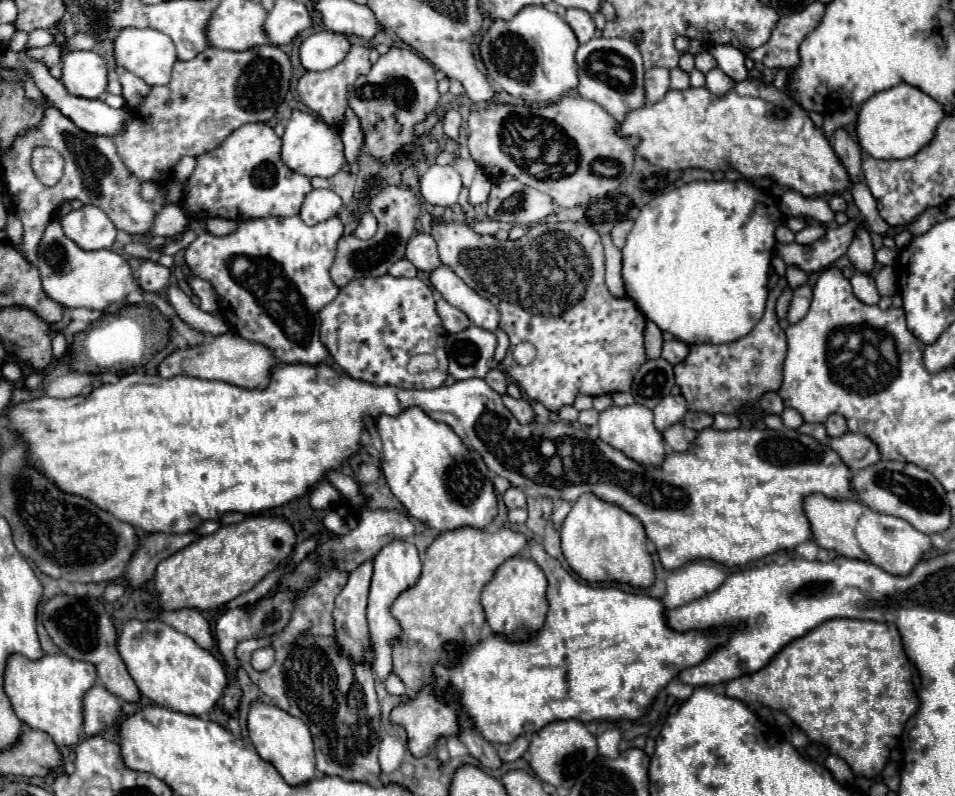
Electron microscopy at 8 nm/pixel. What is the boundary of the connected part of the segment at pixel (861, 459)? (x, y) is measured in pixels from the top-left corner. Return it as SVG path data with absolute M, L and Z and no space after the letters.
M845 432L839 438L829 438L829 448L835 450L847 464L847 468L853 472L867 468L869 464L875 464L879 460L877 446L867 436L861 434Z

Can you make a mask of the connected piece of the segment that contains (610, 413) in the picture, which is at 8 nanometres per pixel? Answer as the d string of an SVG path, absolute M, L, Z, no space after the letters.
M643 404L631 406L609 406L599 414L599 438L611 444L613 448L625 452L629 458L637 460L639 464L657 466L665 458L665 444L661 432L653 426L653 412Z

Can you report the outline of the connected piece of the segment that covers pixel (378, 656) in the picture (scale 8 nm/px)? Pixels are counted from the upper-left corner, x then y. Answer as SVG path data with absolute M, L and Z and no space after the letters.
M393 540L389 544L385 544L373 558L373 580L371 580L371 590L369 590L369 604L367 604L367 622L369 622L369 632L371 632L371 640L373 640L373 648L375 648L375 664L373 664L373 672L377 676L377 680L385 680L387 674L393 670L391 664L391 642L395 638L401 636L399 624L397 620L391 616L389 606L393 604L393 600L405 590L411 588L417 578L421 574L421 560L419 560L419 552L417 548L407 542L407 540Z

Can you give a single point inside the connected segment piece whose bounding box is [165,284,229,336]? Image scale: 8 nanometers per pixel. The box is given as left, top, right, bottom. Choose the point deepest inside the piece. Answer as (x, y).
(209, 323)

